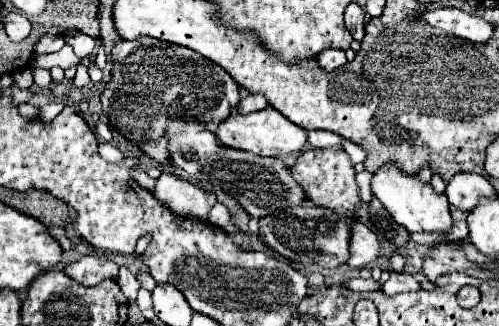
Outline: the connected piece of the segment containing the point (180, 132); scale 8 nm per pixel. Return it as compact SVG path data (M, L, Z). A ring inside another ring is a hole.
M181 120L167 122L165 138L169 140L169 156L177 168L183 168L187 174L191 174L195 184L205 190L215 192L215 188L221 188L223 192L239 200L239 204L253 218L263 218L279 208L299 206L305 200L301 186L297 186L287 166L279 158L263 158L243 150L229 150L217 144L213 132L205 130L199 124L185 124Z

